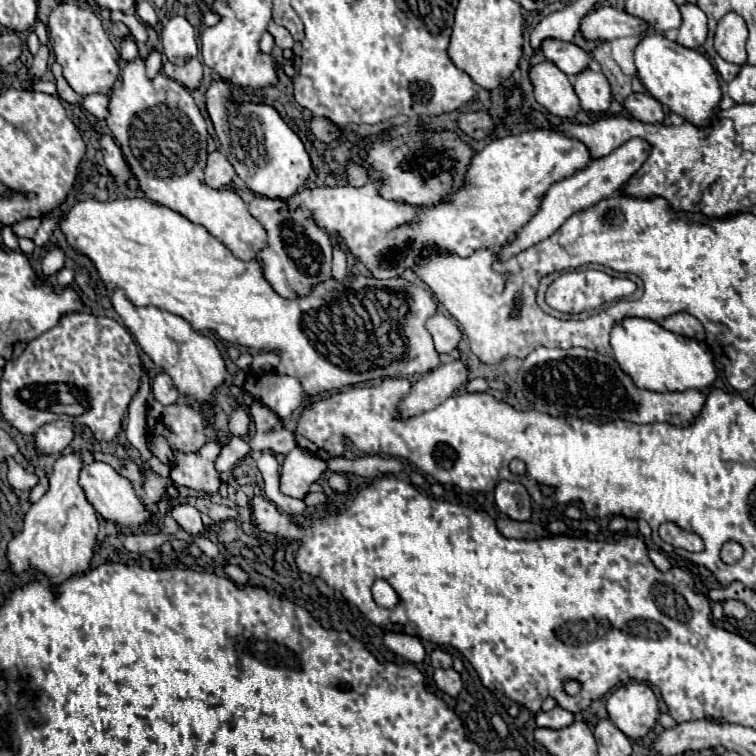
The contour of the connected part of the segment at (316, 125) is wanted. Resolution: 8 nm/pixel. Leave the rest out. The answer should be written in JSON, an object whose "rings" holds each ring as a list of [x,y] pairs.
{"rings":[[[313,119],[313,133],[315,133],[317,139],[321,139],[325,143],[329,143],[331,139],[335,139],[339,135],[335,125],[327,119]]]}

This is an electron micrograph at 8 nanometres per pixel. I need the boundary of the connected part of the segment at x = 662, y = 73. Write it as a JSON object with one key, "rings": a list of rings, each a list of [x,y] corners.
{"rings":[[[651,33],[641,37],[633,55],[639,81],[657,101],[661,101],[661,105],[669,107],[669,111],[681,115],[685,121],[695,121],[695,125],[707,125],[707,121],[711,121],[713,109],[721,99],[721,89],[717,73],[703,53],[687,49],[661,33]]]}

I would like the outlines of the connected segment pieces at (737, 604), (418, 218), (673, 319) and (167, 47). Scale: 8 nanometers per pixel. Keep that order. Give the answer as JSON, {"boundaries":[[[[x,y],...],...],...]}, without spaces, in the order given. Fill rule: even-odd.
{"boundaries":[[[[735,599],[723,601],[723,611],[727,617],[733,617],[733,619],[745,619],[749,613],[749,609],[741,601],[735,601]]],[[[533,129],[491,141],[475,155],[467,173],[467,185],[451,197],[451,203],[435,209],[415,209],[385,201],[377,195],[375,181],[363,187],[303,189],[287,201],[291,207],[303,205],[311,209],[319,227],[329,235],[341,237],[373,277],[389,279],[411,269],[425,245],[455,251],[461,257],[471,255],[479,247],[501,247],[531,221],[551,185],[585,169],[589,161],[591,153],[579,139],[553,129]],[[405,221],[415,221],[415,227],[401,227]]],[[[675,313],[675,315],[669,315],[665,317],[661,323],[659,323],[663,329],[671,331],[671,333],[679,333],[683,337],[691,337],[691,339],[697,339],[697,341],[703,341],[705,339],[705,331],[703,331],[703,325],[689,313]]],[[[175,15],[167,21],[167,25],[161,31],[161,45],[163,53],[171,63],[181,63],[199,55],[195,29],[181,15]]]]}

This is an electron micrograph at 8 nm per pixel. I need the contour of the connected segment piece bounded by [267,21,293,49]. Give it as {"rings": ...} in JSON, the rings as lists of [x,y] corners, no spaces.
{"rings":[[[273,21],[267,25],[267,31],[273,35],[273,39],[275,39],[275,45],[279,47],[279,49],[291,49],[293,47],[293,39],[291,39],[291,35],[287,33],[287,29],[283,29],[283,27],[279,27],[279,25],[275,25]]]}

